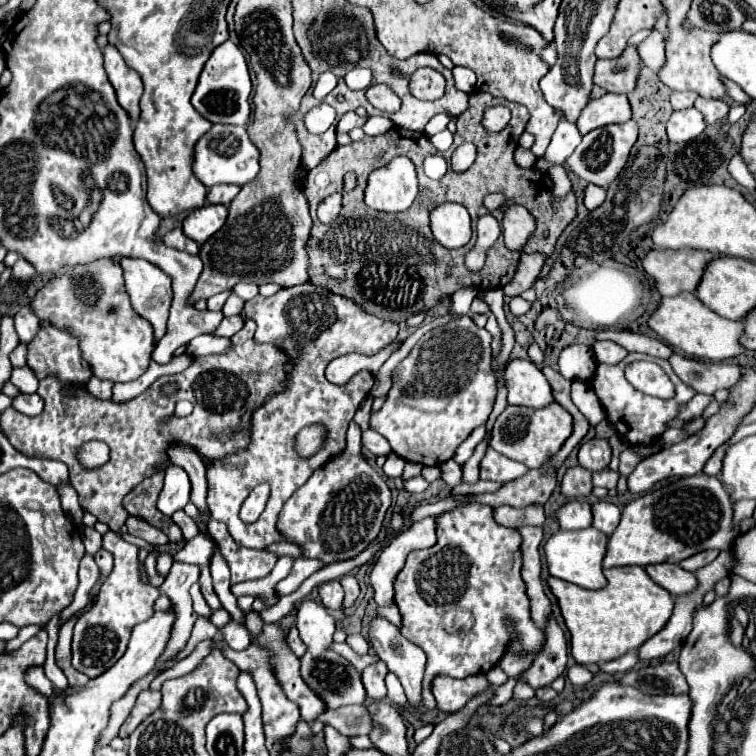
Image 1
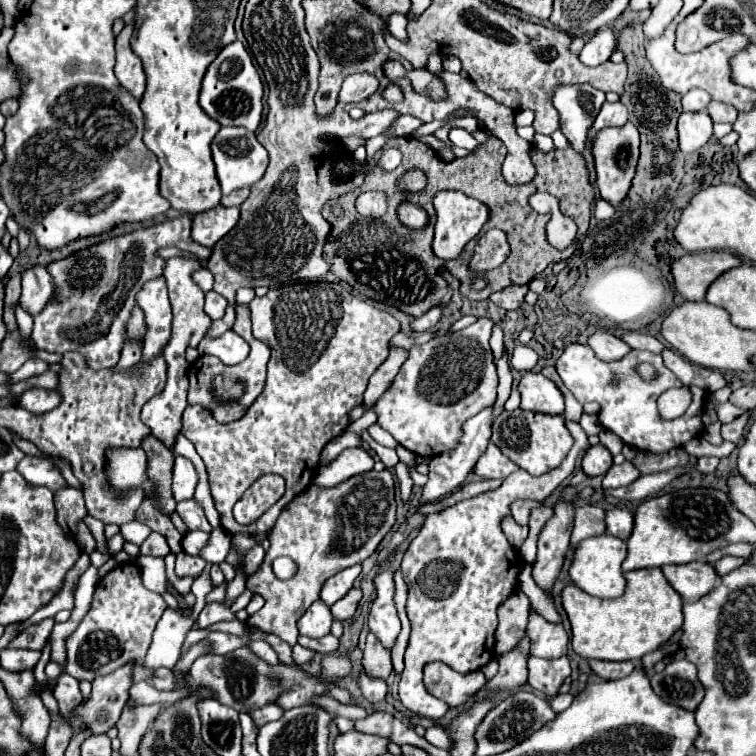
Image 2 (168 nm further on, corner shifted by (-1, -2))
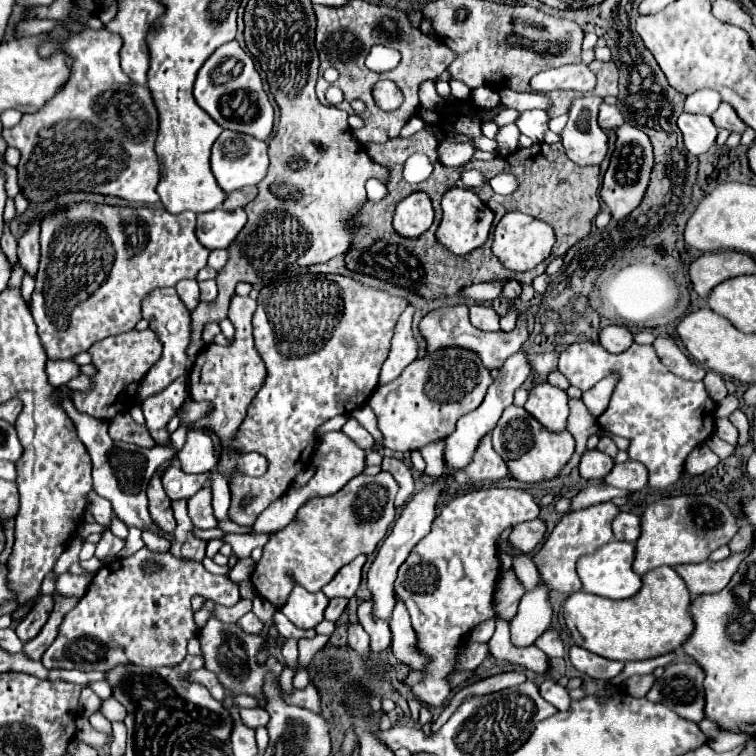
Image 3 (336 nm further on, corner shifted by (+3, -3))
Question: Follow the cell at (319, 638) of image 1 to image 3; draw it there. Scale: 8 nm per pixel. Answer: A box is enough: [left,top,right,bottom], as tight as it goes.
[280,585,328,629]

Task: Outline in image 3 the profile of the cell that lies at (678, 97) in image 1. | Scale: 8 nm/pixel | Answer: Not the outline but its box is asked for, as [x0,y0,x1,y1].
[684,89,722,115]

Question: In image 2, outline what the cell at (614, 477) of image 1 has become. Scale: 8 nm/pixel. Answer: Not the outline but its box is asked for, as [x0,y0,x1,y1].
[602,462,640,488]

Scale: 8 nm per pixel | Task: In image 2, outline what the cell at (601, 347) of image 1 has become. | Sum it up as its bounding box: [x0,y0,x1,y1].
[588,332,630,362]

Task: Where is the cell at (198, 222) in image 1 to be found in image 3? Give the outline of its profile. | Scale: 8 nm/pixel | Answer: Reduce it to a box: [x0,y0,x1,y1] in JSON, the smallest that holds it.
[196,209,246,249]

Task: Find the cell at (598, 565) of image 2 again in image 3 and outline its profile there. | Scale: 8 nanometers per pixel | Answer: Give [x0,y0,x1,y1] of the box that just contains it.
[578,541,642,599]

